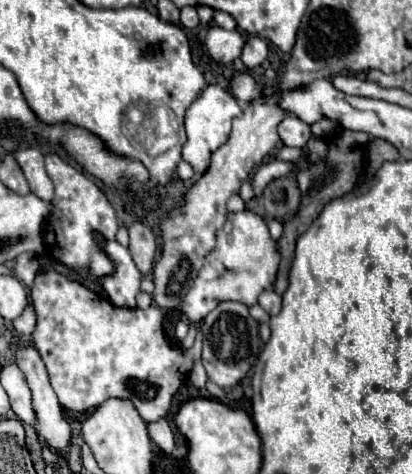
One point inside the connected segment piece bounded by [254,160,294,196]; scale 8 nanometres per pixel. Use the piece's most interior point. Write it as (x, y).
(274, 169)

